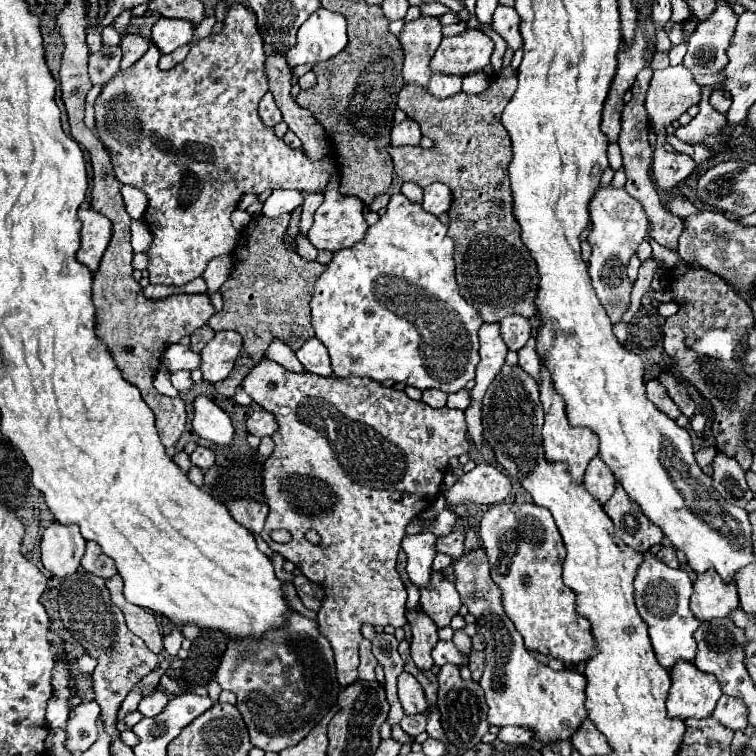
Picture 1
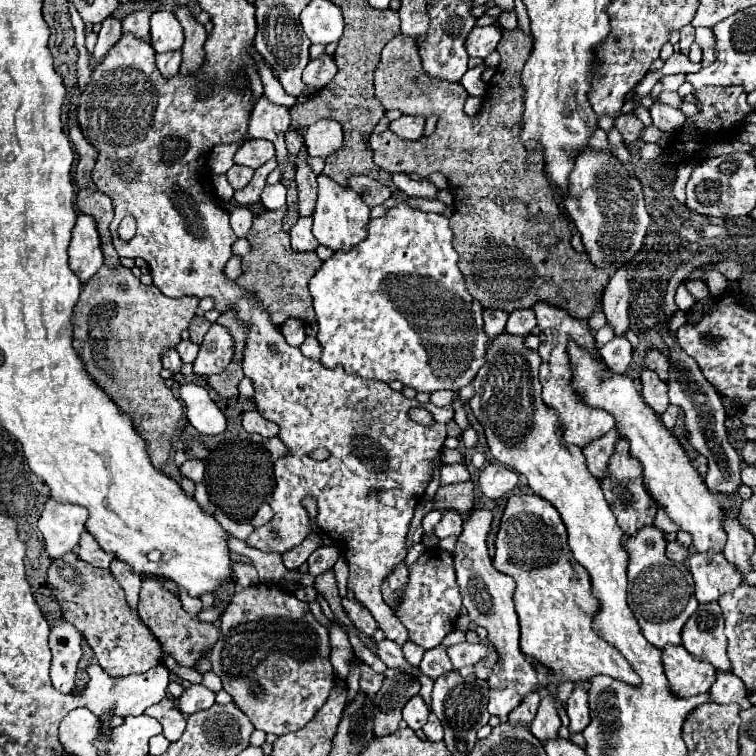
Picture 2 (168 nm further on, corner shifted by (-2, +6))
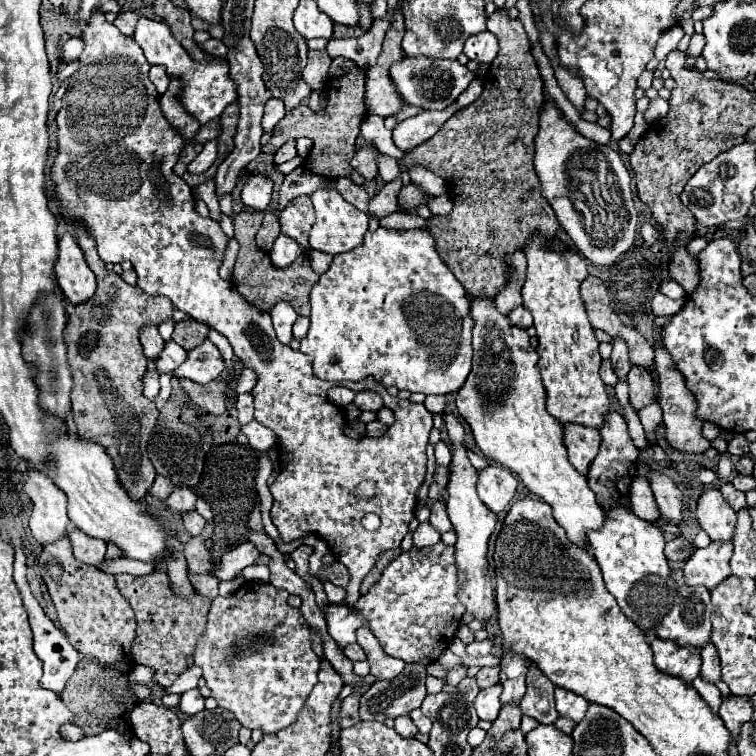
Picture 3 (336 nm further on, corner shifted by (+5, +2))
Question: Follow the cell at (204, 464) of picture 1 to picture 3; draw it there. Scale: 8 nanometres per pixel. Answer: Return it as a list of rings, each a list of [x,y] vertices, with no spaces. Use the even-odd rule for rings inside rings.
[[[175,488],[173,494],[165,500],[167,510],[175,512],[175,514],[185,514],[185,512],[193,512],[195,510],[195,494],[189,488]]]

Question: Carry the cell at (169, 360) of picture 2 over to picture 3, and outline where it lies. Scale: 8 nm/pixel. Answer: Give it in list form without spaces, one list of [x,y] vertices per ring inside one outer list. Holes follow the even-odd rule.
[[[143,326],[139,330],[139,342],[141,342],[143,352],[149,360],[155,360],[155,356],[163,350],[163,344],[165,344],[155,326]]]

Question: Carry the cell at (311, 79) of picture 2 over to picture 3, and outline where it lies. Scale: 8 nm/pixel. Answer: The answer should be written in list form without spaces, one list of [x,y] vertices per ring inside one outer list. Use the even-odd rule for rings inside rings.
[[[309,50],[307,52],[307,66],[303,70],[303,78],[311,88],[323,88],[327,82],[327,70],[331,66],[331,58],[325,50]]]

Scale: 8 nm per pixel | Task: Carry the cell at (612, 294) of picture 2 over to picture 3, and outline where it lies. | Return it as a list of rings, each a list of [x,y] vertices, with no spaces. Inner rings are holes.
[[[613,340],[611,364],[613,364],[613,370],[615,370],[617,378],[625,380],[631,364],[629,364],[629,356],[627,356],[627,344],[623,344],[623,340]]]

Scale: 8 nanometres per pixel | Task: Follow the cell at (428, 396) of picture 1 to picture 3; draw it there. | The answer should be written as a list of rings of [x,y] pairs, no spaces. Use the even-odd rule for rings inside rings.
[[[427,396],[427,400],[423,402],[425,408],[433,414],[441,414],[445,408],[445,396]]]

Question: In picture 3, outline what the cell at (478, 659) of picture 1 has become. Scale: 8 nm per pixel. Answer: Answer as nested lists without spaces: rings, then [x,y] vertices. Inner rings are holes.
[[[491,666],[491,668],[481,668],[477,672],[477,686],[479,688],[489,688],[489,686],[495,686],[499,682],[499,666]]]

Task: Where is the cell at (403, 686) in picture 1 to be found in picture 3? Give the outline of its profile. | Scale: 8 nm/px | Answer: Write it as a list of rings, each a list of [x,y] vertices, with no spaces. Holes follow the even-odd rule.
[[[399,716],[399,718],[395,718],[395,730],[397,730],[397,734],[403,736],[403,738],[415,738],[415,736],[419,734],[419,730],[415,728],[415,724],[413,724],[413,720],[411,720],[409,716]]]

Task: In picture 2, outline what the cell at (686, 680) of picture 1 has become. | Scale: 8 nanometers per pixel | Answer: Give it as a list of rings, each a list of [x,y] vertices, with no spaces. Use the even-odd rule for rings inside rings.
[[[670,646],[662,650],[664,670],[668,678],[668,688],[678,698],[690,698],[706,694],[716,680],[716,670],[710,664],[694,660],[690,652],[682,646]]]

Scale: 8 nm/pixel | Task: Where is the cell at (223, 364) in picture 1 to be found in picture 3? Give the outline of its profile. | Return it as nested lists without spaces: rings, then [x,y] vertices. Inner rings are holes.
[[[205,340],[201,346],[187,354],[187,360],[175,370],[175,376],[193,380],[197,384],[207,384],[215,380],[223,370],[225,366],[219,348],[211,340]]]

